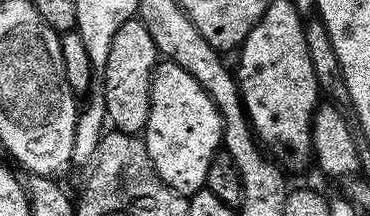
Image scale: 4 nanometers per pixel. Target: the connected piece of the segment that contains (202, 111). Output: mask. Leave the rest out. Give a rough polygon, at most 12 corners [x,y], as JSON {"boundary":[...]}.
{"boundary":[[155,65],[143,144],[165,185],[207,185],[217,105],[181,65]]}

